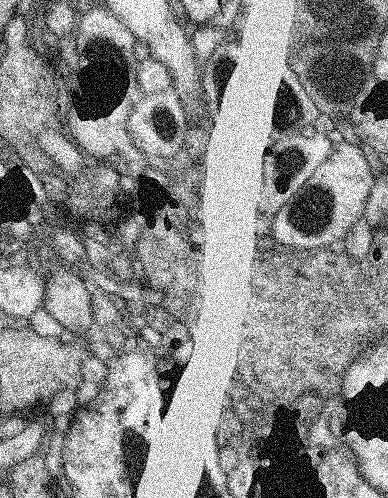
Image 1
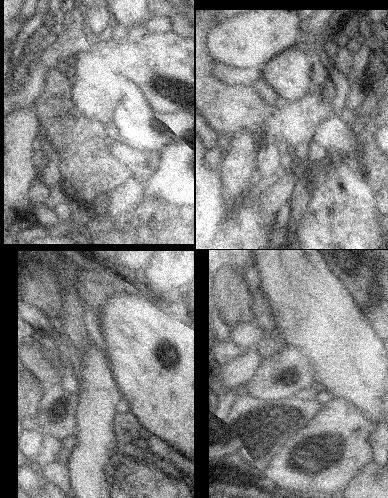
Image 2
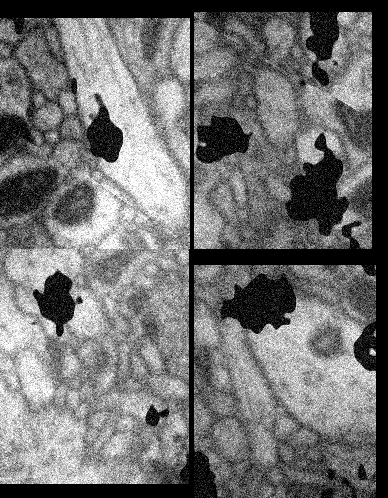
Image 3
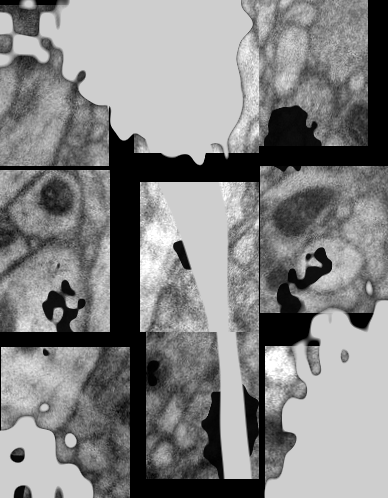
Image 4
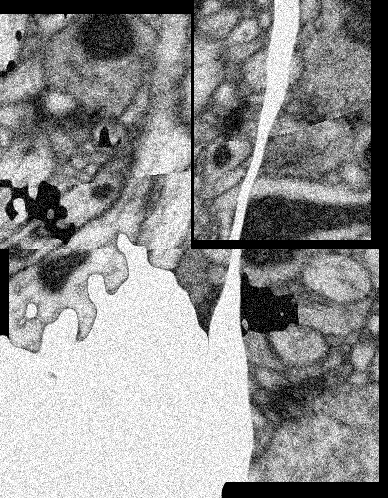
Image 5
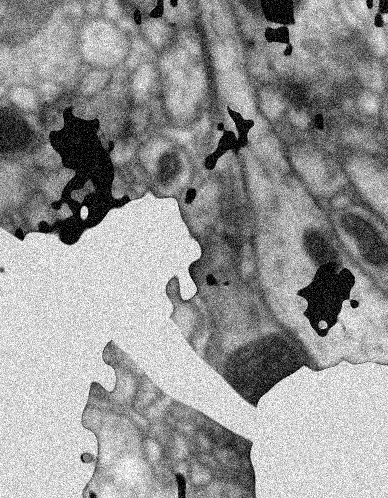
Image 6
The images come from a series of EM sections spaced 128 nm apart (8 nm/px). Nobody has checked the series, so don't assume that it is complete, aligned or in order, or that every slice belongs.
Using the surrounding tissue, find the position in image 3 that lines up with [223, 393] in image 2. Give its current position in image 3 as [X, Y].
[366, 138]

